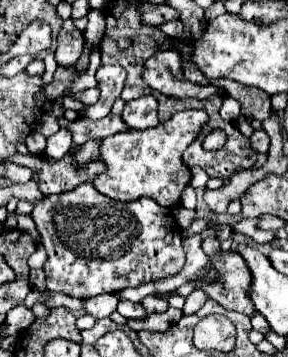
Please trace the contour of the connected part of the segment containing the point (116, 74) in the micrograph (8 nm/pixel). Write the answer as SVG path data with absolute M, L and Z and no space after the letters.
M99 66L95 78L99 88L99 100L97 104L87 106L81 114L91 120L101 120L111 112L113 102L121 96L121 90L125 86L125 70L121 66Z

